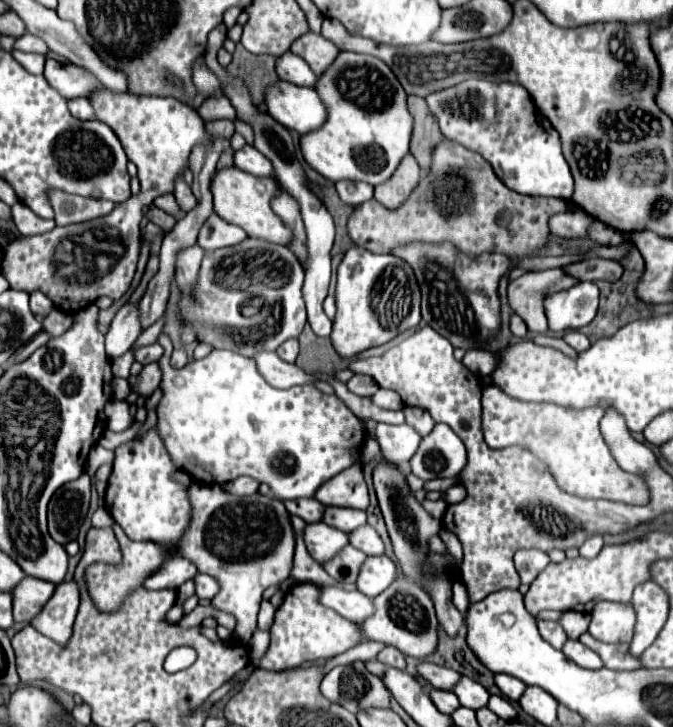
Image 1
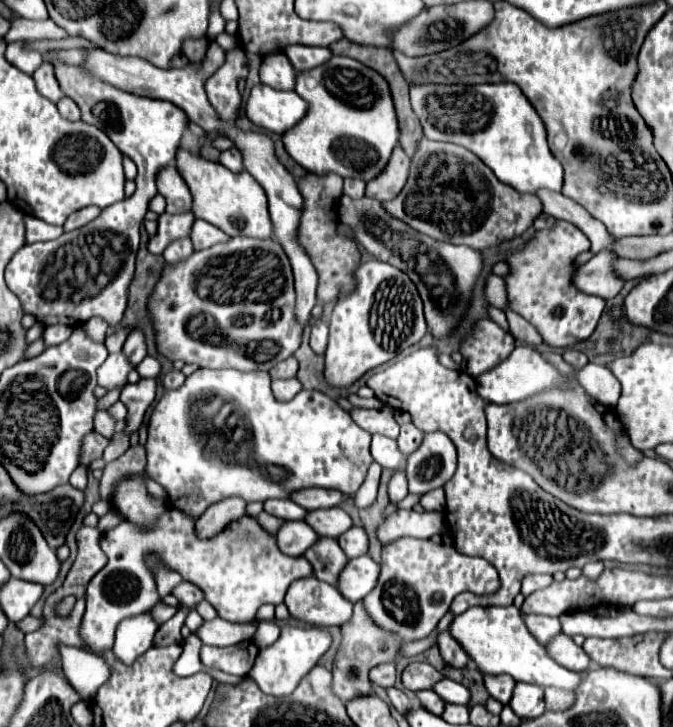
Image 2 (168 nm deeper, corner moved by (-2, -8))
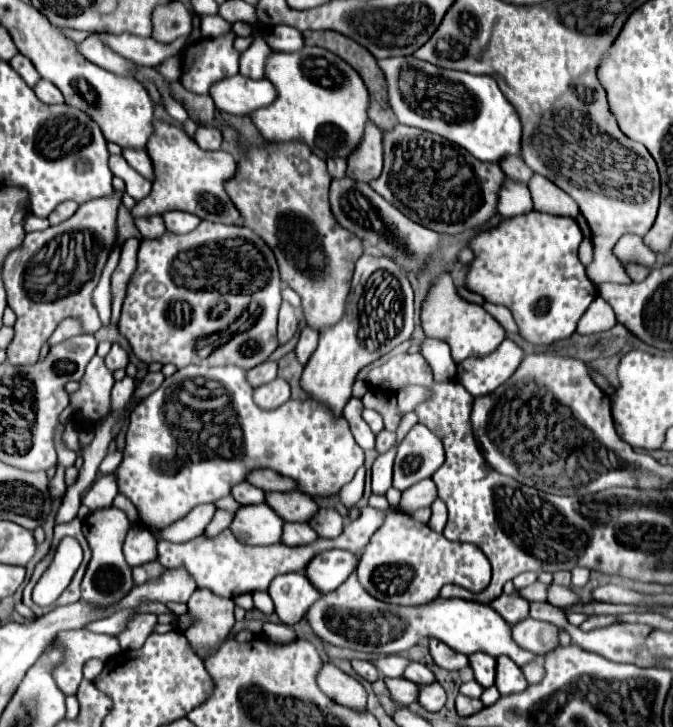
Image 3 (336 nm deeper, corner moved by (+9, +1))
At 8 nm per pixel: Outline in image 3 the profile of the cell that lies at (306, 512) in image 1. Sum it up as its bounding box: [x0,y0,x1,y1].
[230,482,264,506]

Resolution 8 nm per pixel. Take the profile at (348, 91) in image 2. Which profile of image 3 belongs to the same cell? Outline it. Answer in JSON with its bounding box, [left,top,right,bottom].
[250,46,368,158]

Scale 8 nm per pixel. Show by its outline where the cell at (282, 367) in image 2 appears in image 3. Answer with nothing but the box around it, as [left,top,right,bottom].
[246,362,278,388]

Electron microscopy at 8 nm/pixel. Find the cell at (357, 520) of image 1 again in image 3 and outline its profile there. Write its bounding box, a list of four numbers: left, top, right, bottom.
[266,490,318,522]

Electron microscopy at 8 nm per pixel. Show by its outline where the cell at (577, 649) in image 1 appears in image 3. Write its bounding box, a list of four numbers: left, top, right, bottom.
[512,618,558,654]

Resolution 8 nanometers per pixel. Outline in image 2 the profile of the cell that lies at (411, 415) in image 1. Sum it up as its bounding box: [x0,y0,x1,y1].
[397,423,425,453]

